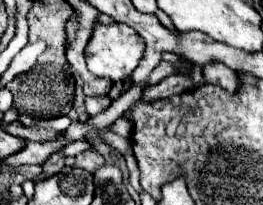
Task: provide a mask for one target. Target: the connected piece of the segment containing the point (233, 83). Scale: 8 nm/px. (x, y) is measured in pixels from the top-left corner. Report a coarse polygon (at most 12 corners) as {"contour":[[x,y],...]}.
{"contour":[[220,62],[204,66],[208,84],[236,94],[238,74]]}

